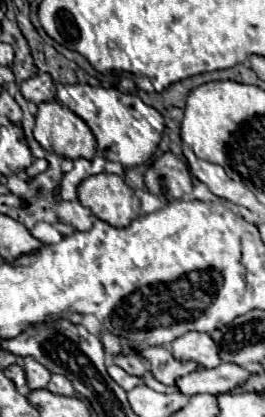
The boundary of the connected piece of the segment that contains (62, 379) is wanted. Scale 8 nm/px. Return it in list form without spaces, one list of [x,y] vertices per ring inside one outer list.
[[[51,375],[51,381],[49,381],[47,389],[51,393],[57,393],[57,395],[67,395],[67,397],[75,395],[75,389],[73,389],[71,381],[65,375]]]

